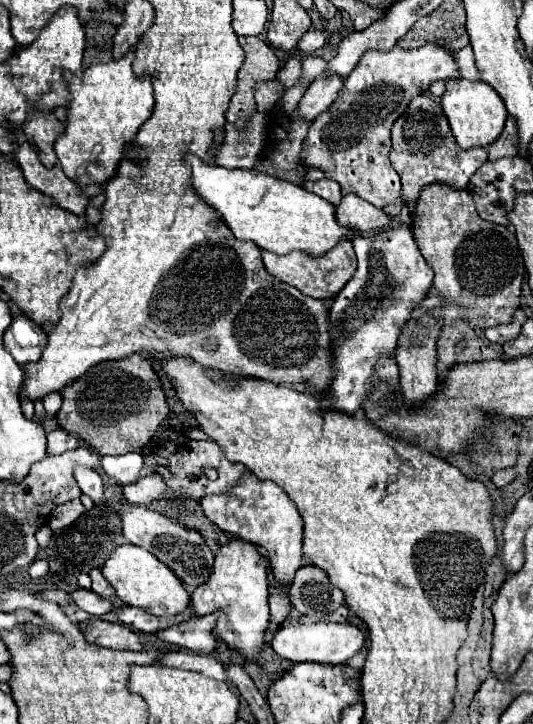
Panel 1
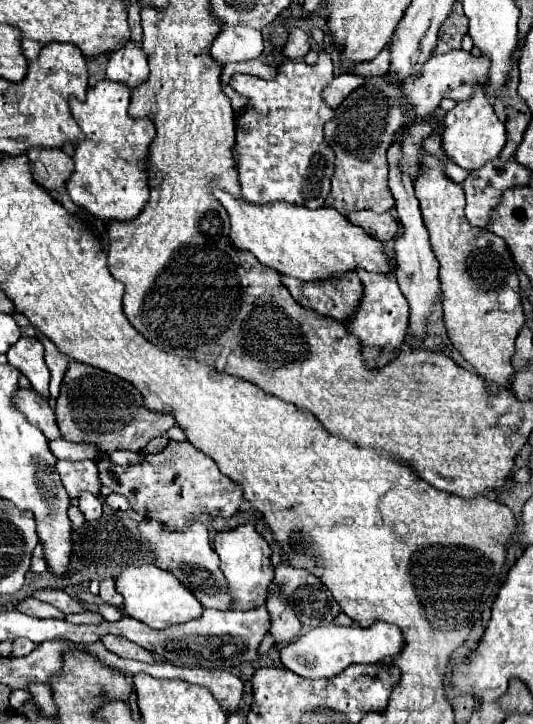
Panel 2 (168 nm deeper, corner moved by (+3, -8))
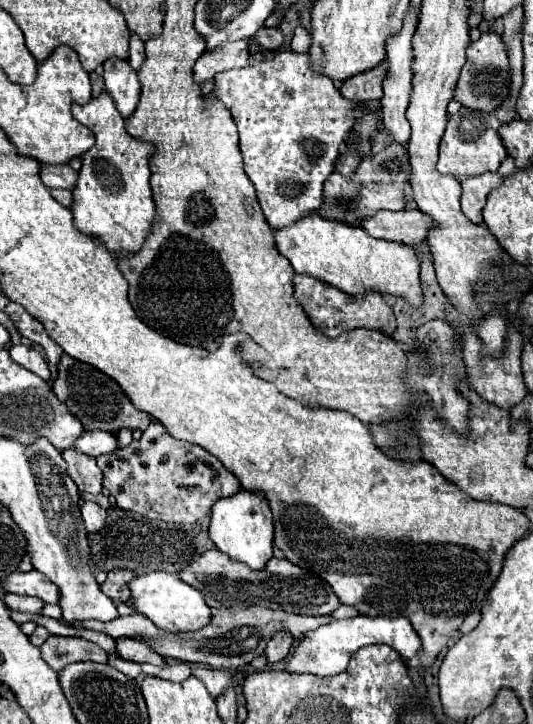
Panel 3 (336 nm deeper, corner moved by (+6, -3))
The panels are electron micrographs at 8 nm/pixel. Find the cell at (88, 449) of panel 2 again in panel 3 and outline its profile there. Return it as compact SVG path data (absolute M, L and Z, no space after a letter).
M90 431L90 433L84 433L76 441L76 445L74 445L76 451L92 455L92 457L108 455L110 451L116 451L118 447L120 447L118 445L118 437L110 435L108 431Z

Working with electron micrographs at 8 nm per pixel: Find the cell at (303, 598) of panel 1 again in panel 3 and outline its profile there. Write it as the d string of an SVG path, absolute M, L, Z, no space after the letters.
M210 549L196 557L182 573L180 579L196 587L210 607L228 607L228 609L246 609L246 607L268 607L282 609L300 615L330 615L338 605L338 597L332 587L318 575L308 573L302 567L296 567L288 559L272 557L262 571L250 571L244 563L230 559L218 549Z

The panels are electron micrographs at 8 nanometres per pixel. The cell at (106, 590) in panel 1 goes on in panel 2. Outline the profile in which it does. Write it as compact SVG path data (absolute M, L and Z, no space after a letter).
M107 578L107 580L101 580L101 588L99 588L99 598L107 604L113 604L117 608L121 608L123 604L123 598L117 594L115 590L115 580L113 578Z

